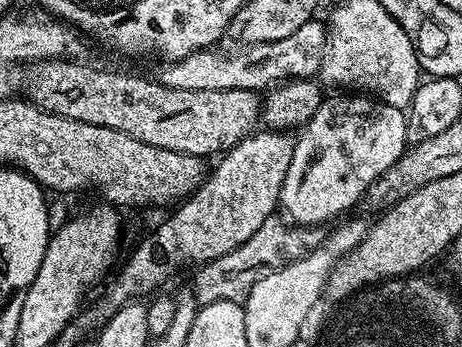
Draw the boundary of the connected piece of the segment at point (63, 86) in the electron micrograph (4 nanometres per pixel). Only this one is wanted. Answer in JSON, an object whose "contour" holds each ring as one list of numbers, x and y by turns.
{"contour":[[74,59,33,62,27,68,30,70,24,73,25,96,49,113,76,119,80,123,108,127,164,151,187,153,203,159,236,147,249,133,259,128,262,120,263,98,252,89,173,89,158,79,149,81,146,77,133,77,130,73,113,73,110,69,93,69,90,65,78,64,82,63]]}

